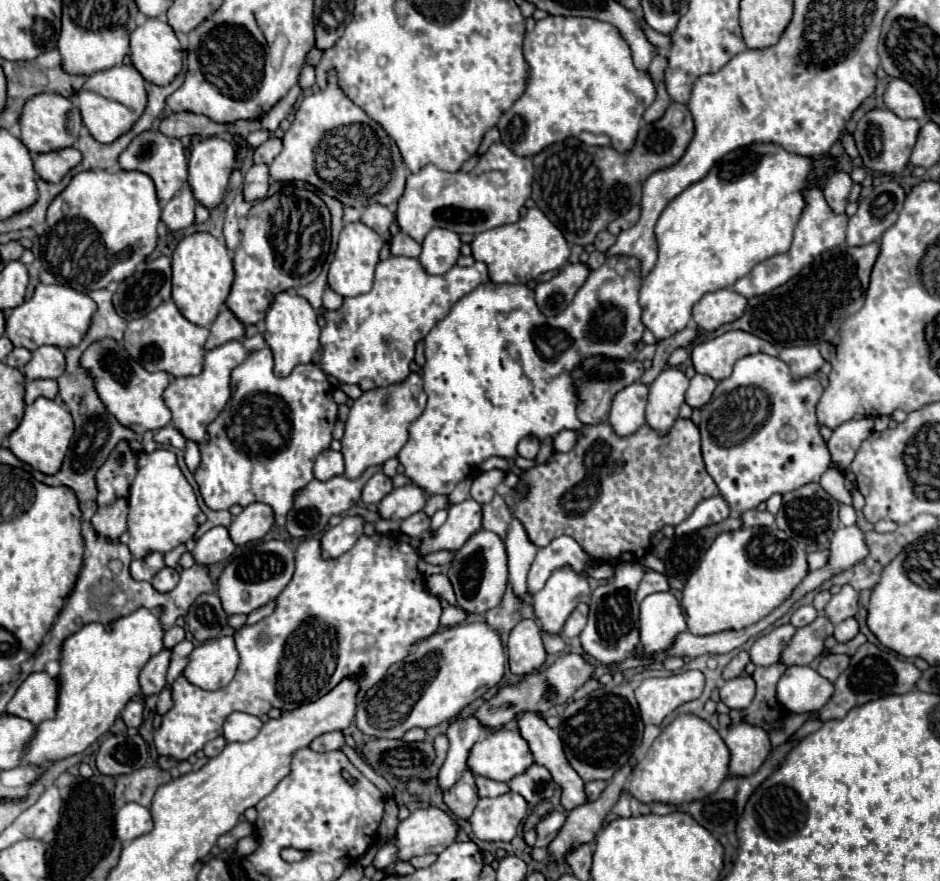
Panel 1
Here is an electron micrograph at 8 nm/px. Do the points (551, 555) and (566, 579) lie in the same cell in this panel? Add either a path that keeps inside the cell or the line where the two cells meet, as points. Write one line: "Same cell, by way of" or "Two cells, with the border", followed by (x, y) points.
Two cells, with the border (530, 598), (536, 592), (542, 590), (550, 576), (560, 568), (571, 567), (573, 571), (581, 573)

